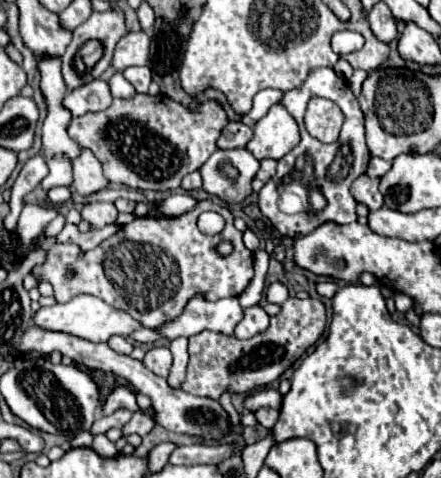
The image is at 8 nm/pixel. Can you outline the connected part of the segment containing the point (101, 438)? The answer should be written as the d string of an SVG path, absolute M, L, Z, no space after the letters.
M103 433L93 437L91 449L93 449L97 455L101 455L101 457L115 457L115 455L117 455L115 445L113 445L113 443L107 439L107 435L103 435Z

